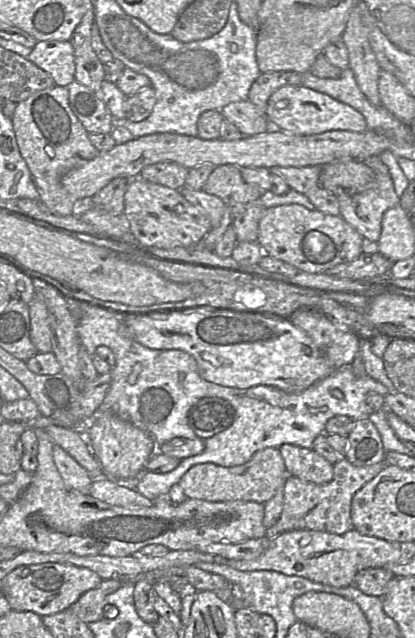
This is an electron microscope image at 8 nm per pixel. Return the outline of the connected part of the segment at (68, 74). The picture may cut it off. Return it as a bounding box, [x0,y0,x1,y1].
[27,41,75,87]

